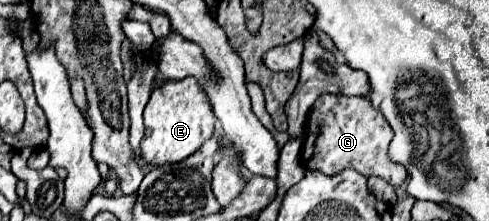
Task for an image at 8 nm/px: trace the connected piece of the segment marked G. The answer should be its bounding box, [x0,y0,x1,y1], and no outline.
[303,95,407,187]

